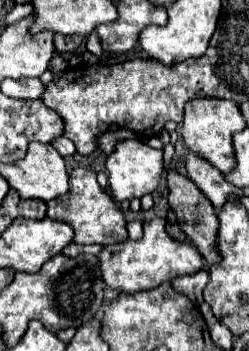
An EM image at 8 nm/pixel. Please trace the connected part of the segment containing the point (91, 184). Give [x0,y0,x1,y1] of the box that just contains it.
[48,168,128,244]

